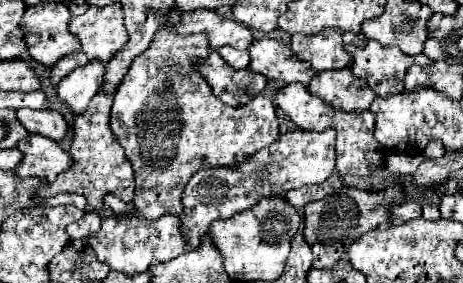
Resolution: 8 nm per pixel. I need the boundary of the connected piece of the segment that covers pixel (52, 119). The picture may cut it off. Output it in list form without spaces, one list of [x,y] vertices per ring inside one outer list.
[[[21,108],[17,110],[17,120],[23,128],[27,128],[27,132],[39,132],[41,136],[47,136],[51,140],[61,140],[67,134],[67,122],[55,110]]]

